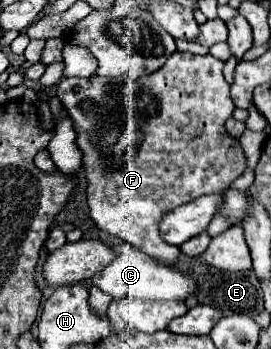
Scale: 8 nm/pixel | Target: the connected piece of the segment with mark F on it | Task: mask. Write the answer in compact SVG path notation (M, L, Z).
M173 52L161 70L135 82L91 76L63 78L57 86L57 98L69 110L77 130L77 144L83 152L83 170L89 182L89 216L97 228L161 262L175 262L179 256L179 248L159 236L161 216L199 196L223 192L245 170L245 154L239 140L225 132L225 120L231 118L235 106L221 68L223 62L211 54L195 56L191 52Z

